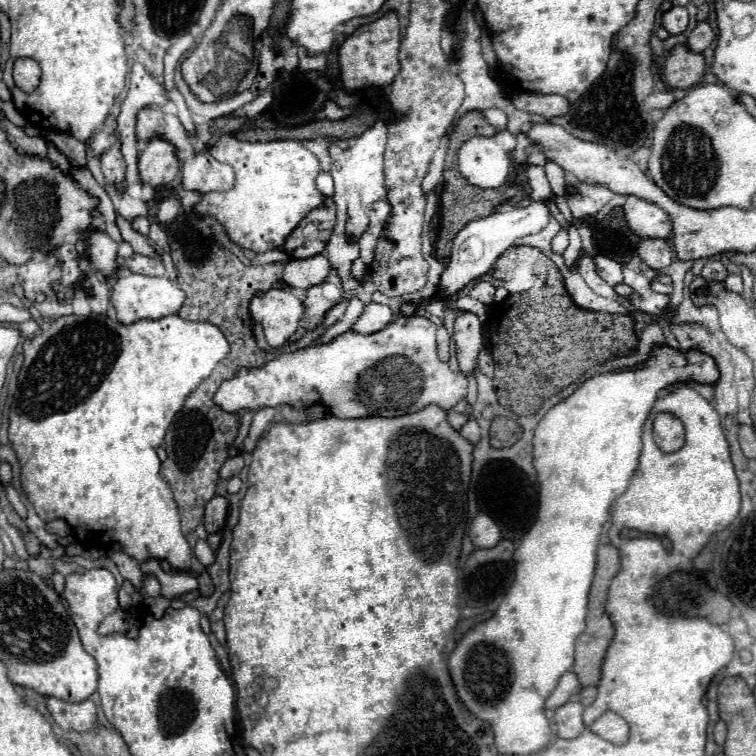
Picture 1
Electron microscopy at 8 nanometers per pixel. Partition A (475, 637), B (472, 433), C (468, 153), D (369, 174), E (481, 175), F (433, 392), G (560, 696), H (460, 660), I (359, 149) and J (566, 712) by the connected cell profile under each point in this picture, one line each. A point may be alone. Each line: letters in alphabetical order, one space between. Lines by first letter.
A H
B
C E
D I
F
G
J

